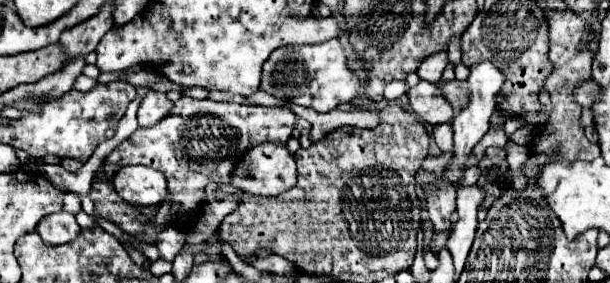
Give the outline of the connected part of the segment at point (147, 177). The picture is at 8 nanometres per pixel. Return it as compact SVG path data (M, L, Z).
M123 166L113 178L115 192L133 206L159 204L167 194L167 178L151 166Z

